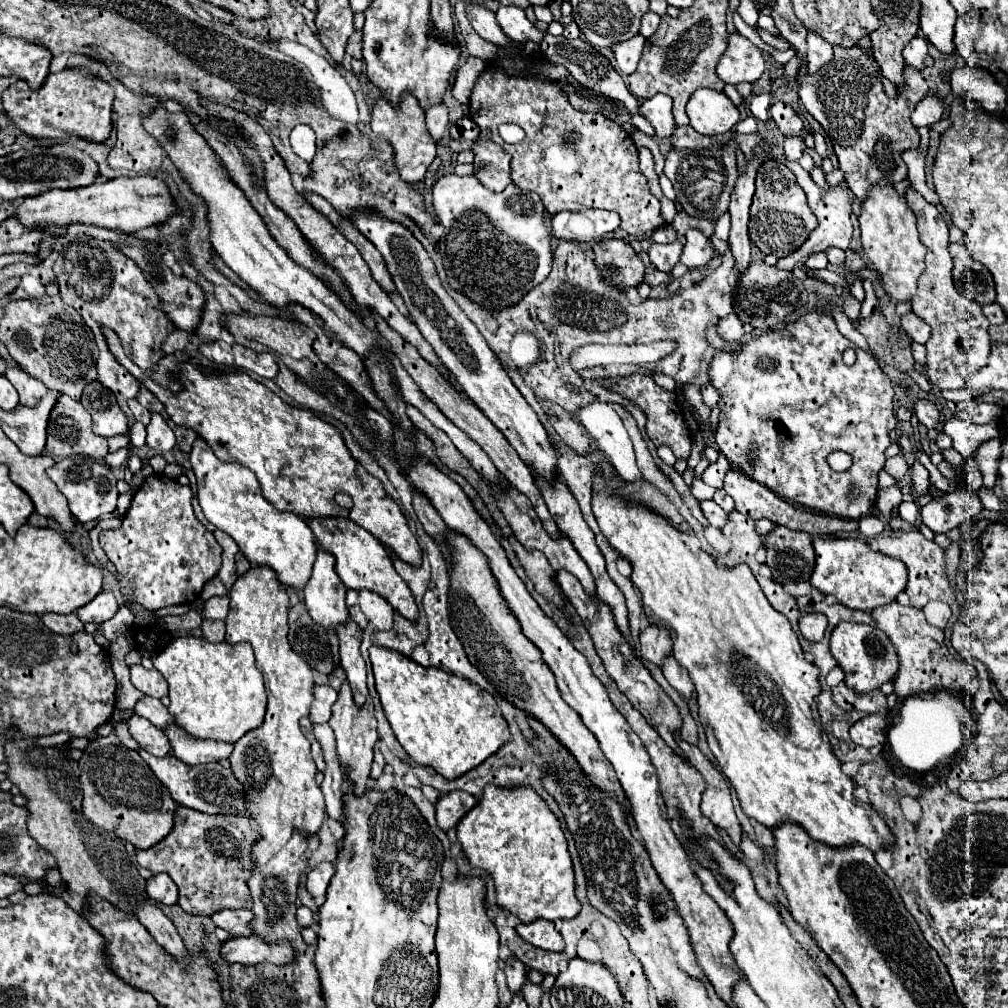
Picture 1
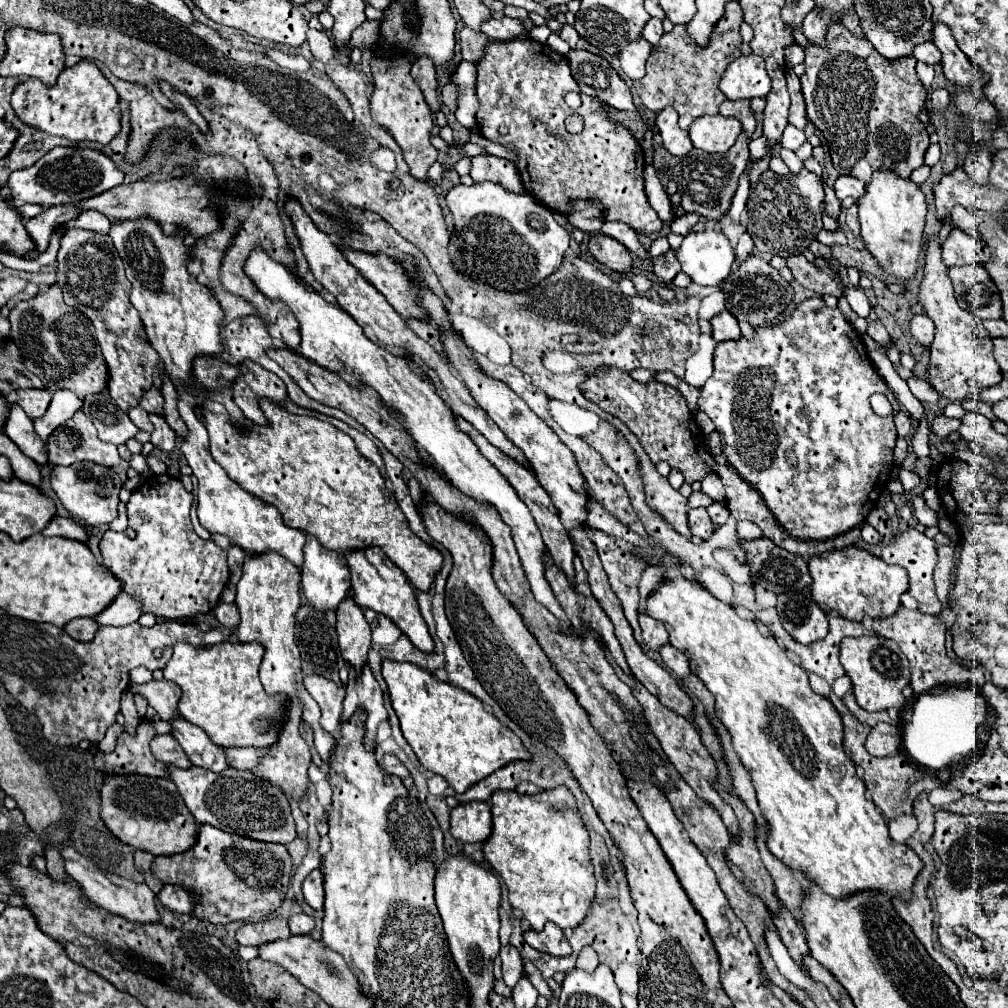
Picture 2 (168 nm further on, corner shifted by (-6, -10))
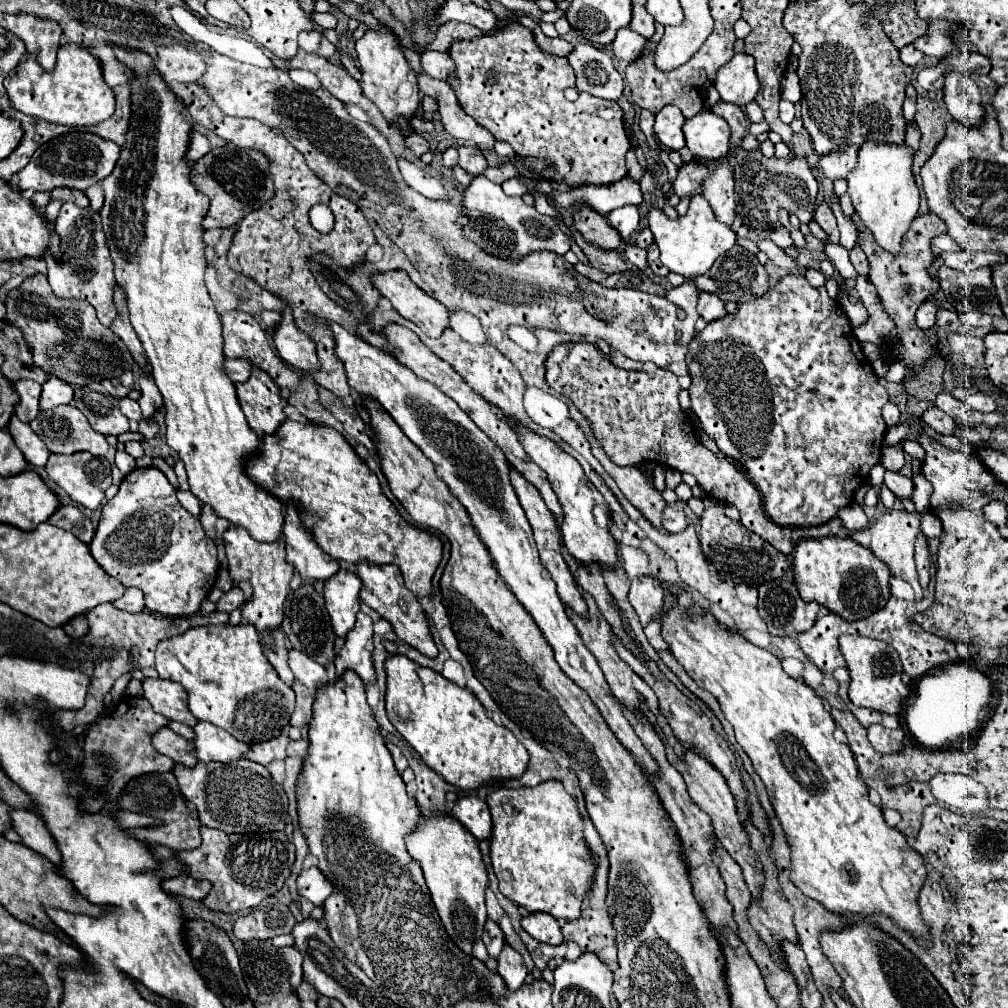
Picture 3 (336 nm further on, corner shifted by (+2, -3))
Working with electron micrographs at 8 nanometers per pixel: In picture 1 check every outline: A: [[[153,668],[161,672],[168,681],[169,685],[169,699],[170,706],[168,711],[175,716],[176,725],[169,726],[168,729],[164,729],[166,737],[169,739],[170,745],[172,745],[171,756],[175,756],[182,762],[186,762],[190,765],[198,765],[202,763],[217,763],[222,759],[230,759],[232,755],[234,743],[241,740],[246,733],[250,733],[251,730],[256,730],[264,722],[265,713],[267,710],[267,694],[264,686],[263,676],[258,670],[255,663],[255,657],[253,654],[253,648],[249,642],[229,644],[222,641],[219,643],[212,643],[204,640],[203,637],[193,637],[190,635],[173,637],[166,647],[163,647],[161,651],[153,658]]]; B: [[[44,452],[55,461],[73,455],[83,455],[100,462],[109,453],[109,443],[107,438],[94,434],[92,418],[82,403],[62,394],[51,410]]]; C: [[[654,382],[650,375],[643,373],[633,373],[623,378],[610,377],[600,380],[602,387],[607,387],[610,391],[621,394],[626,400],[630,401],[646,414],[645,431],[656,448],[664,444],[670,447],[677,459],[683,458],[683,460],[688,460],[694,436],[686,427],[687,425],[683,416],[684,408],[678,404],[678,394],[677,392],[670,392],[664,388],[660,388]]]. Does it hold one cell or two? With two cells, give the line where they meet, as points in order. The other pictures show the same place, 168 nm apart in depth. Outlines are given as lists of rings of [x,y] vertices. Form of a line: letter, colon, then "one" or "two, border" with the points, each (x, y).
A: two, border (176, 725), (201, 739), (211, 738), (233, 743)
B: one
C: one

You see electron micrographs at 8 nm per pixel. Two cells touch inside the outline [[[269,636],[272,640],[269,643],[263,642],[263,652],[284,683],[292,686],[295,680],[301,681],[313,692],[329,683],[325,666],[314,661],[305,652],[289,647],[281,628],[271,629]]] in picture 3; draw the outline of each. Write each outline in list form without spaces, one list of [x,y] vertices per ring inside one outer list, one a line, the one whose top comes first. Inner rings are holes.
[[[273,628],[269,632],[269,636],[272,640],[269,643],[263,642],[262,644],[264,655],[266,655],[274,670],[278,672],[280,679],[292,686],[295,678],[288,665],[289,645],[285,634],[281,631],[281,628]]]
[[[289,647],[288,665],[295,680],[301,681],[310,691],[315,692],[321,685],[329,683],[325,666],[314,661],[305,652]]]

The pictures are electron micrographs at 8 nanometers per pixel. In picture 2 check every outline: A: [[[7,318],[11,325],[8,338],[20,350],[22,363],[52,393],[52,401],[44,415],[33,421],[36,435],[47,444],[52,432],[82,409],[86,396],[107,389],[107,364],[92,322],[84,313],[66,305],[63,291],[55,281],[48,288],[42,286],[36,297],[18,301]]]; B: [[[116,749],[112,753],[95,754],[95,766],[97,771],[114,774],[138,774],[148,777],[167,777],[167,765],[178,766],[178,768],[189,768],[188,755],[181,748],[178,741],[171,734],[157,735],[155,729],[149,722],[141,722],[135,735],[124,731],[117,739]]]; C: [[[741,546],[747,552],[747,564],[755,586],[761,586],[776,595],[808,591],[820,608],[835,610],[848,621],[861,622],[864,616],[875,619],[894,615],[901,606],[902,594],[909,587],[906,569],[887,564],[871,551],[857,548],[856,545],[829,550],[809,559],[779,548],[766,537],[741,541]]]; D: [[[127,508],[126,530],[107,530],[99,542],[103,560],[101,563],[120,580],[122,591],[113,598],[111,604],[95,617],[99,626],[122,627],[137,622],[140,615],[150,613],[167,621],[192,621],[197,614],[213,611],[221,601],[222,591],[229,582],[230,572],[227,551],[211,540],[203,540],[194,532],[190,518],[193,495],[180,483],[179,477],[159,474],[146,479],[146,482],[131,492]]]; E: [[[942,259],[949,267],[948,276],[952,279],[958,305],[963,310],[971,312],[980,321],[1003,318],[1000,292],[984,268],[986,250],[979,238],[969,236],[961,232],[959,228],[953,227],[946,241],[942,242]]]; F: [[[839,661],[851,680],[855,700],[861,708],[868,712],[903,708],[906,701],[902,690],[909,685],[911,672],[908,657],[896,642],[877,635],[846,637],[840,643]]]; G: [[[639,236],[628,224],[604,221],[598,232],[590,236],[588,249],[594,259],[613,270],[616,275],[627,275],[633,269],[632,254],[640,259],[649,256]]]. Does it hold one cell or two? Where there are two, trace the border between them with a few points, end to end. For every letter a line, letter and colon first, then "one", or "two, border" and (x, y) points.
A: two, border (52, 393), (59, 389), (67, 389), (82, 400)
B: two, border (157, 735), (150, 739), (151, 753), (158, 760), (167, 764)
C: two, border (807, 559), (809, 575), (812, 580), (808, 590)
D: two, border (122, 591), (140, 605), (142, 613)
E: two, border (982, 264), (956, 264), (949, 267)
F: one
G: two, border (598, 231), (600, 234), (609, 235), (619, 241), (631, 254)

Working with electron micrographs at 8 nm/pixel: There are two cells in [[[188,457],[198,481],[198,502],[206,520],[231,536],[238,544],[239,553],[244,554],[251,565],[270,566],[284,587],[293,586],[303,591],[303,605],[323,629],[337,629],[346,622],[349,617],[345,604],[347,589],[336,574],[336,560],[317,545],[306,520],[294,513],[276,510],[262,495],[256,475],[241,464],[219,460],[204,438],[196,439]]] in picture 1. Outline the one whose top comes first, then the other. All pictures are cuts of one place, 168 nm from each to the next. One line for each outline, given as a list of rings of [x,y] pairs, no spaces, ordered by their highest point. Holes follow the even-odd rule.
[[[204,438],[196,439],[188,457],[198,481],[198,502],[206,520],[231,536],[238,544],[239,553],[244,554],[251,565],[270,566],[284,587],[293,586],[303,591],[312,575],[318,547],[306,520],[294,513],[276,510],[262,495],[256,475],[241,464],[219,460]]]
[[[318,546],[312,575],[303,589],[303,605],[323,629],[337,629],[349,617],[345,604],[347,589],[336,574],[335,562],[330,552]]]

